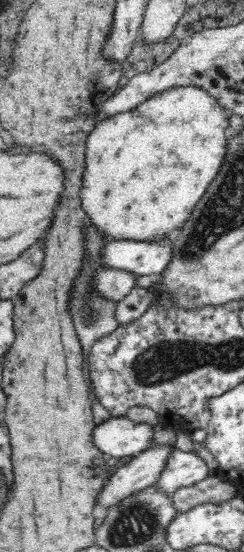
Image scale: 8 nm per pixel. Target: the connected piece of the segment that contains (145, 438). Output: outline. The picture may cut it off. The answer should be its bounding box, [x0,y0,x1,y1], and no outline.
[92,416,153,459]

